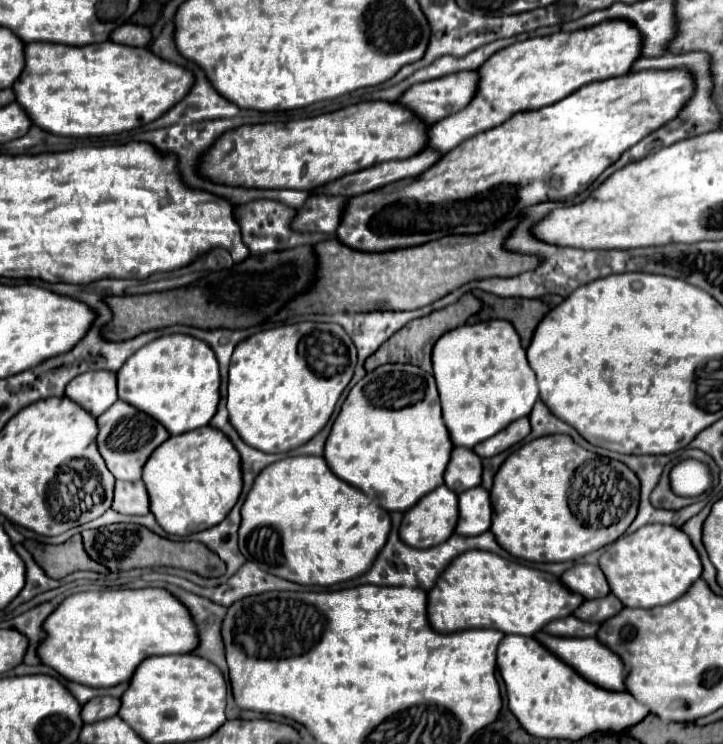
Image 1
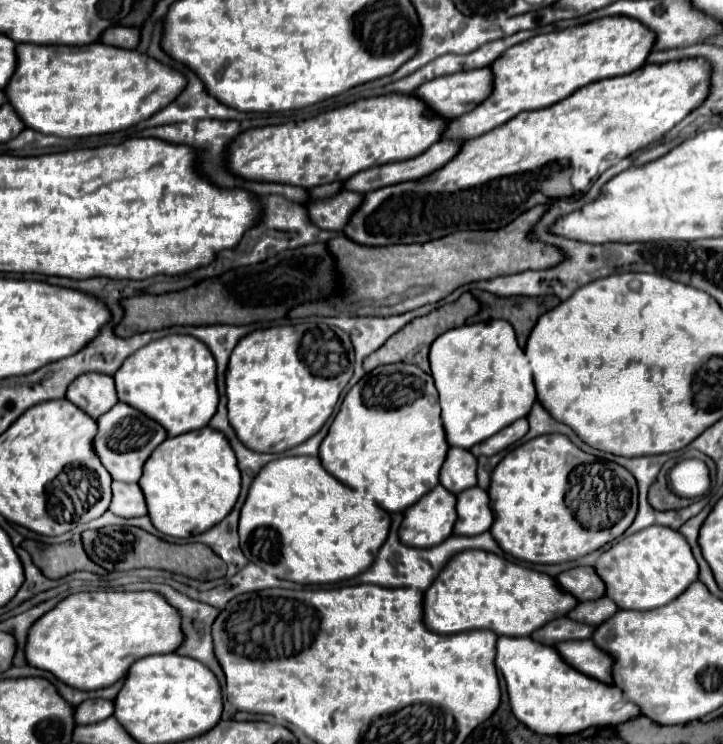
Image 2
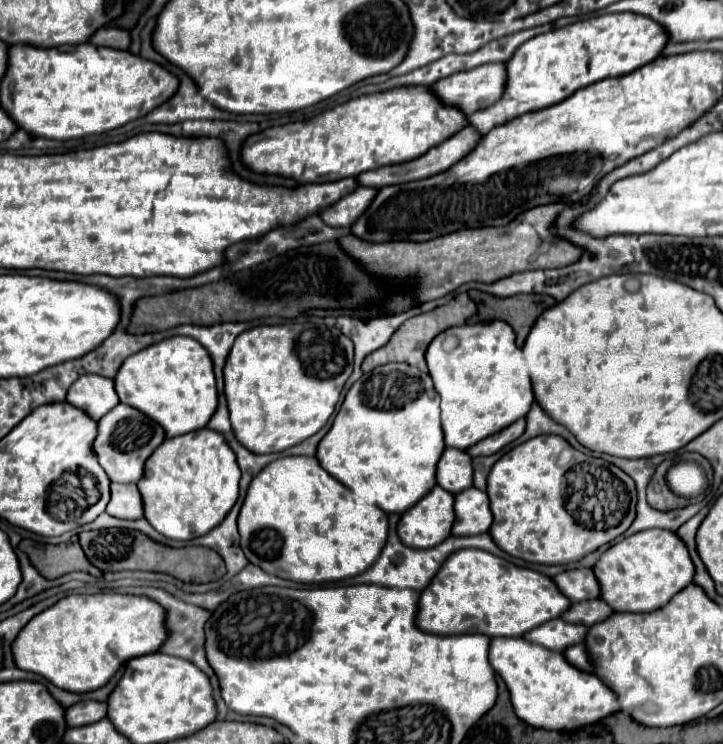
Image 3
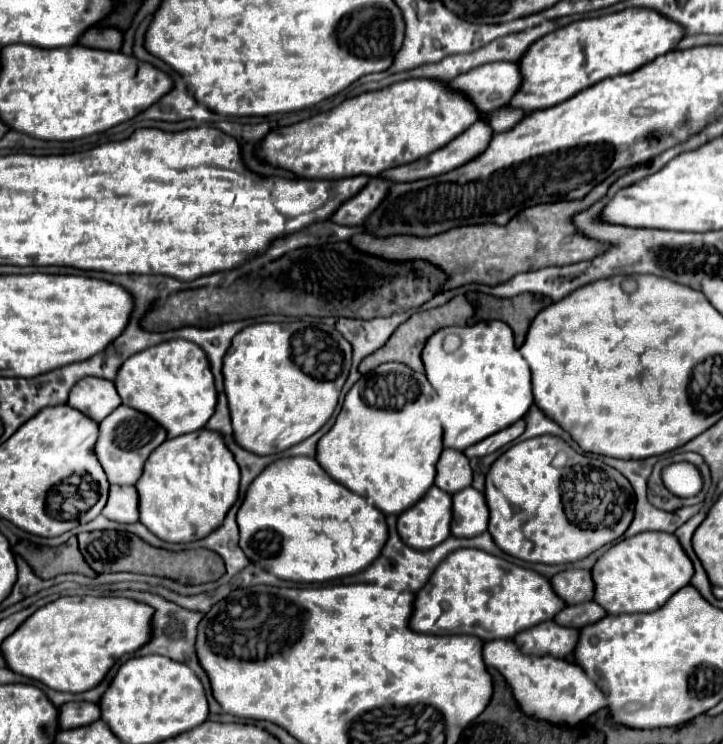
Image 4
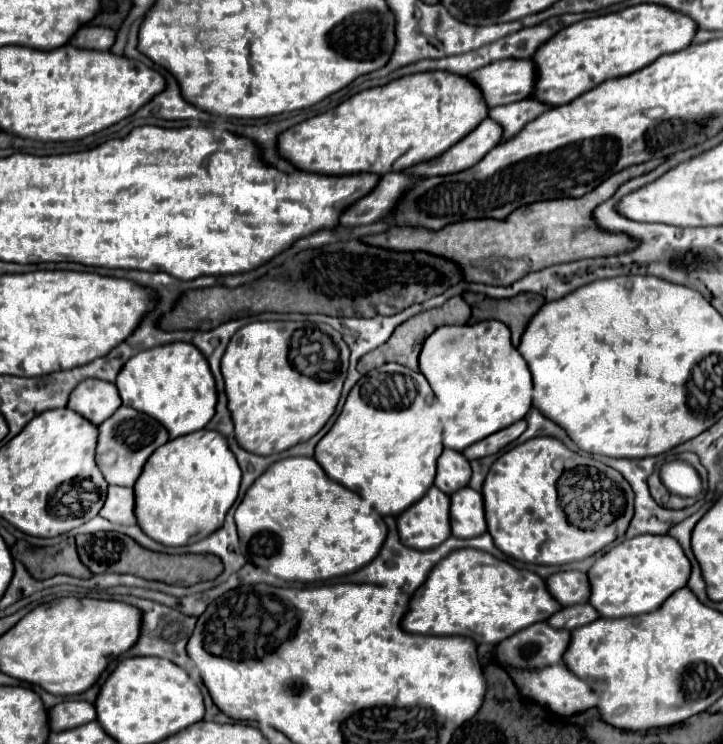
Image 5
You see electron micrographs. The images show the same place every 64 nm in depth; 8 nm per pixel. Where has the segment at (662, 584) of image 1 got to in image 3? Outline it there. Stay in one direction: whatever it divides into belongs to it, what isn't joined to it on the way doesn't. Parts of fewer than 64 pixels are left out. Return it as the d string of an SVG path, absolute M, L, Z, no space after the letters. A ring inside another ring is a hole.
M644 530L642 534L628 536L622 542L610 546L600 556L600 560L594 564L594 574L602 588L600 598L604 602L608 602L614 608L614 612L652 612L652 610L662 608L664 604L670 602L670 598L674 594L678 594L682 588L692 584L694 570L696 568L688 554L686 544L678 538L678 534L674 534L670 530Z

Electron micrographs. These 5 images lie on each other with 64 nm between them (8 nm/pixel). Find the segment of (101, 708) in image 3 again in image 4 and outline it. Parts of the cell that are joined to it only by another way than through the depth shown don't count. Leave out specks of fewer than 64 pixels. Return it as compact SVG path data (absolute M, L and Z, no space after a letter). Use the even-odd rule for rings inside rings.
M68 702L60 706L58 722L60 722L60 728L78 728L78 726L96 722L100 714L102 714L100 706L94 702Z

